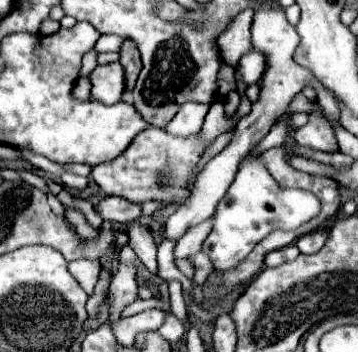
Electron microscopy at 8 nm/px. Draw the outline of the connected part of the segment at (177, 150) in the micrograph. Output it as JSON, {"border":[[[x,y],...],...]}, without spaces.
{"border":[[[149,127],[129,143],[129,149],[125,149],[127,155],[119,155],[113,161],[93,167],[91,177],[105,195],[119,195],[133,203],[161,201],[165,205],[179,205],[189,199],[195,185],[195,169],[209,145],[211,143],[203,141],[199,135],[173,137],[163,129]]]}

